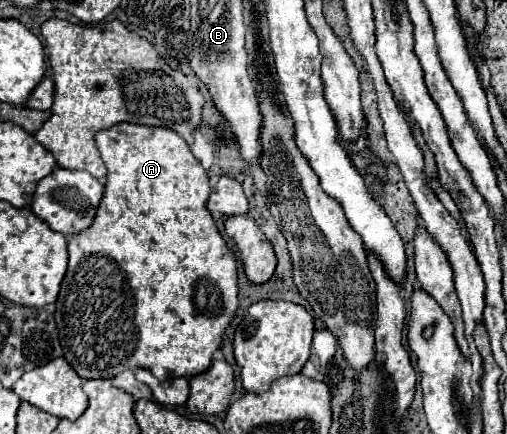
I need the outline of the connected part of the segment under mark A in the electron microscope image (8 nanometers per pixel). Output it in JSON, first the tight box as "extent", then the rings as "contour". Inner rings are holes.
{"extent":[56,123,238,379],"contour":[[[118,123],[116,127],[110,127],[108,131],[96,133],[96,145],[100,149],[102,161],[108,169],[108,183],[104,189],[104,199],[96,217],[96,223],[92,225],[92,231],[88,235],[72,235],[68,237],[68,251],[70,251],[70,263],[68,273],[64,277],[64,283],[60,287],[60,295],[56,299],[56,327],[60,333],[60,345],[64,351],[64,359],[74,367],[74,371],[82,379],[112,379],[118,373],[126,369],[138,369],[144,367],[156,379],[178,379],[178,377],[194,377],[202,371],[208,371],[212,365],[214,351],[222,345],[222,335],[226,327],[236,317],[238,309],[238,267],[236,267],[236,255],[226,245],[222,235],[218,233],[218,227],[206,209],[206,201],[210,197],[210,183],[208,173],[198,163],[198,159],[192,155],[190,147],[180,139],[174,131],[162,129],[162,127],[144,127],[144,125],[130,125],[130,123]]]}

